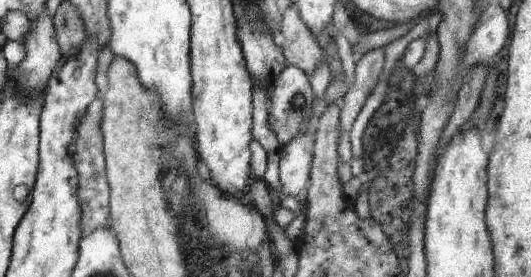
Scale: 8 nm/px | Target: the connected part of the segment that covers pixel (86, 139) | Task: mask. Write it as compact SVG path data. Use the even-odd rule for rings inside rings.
M85 112L85 117L77 124L76 153L73 156L76 172L79 174L79 200L83 206L85 234L92 235L101 228L110 230L111 218L111 186L107 178L107 156L104 150L103 119L97 119L95 114Z

